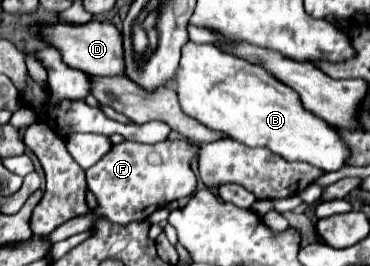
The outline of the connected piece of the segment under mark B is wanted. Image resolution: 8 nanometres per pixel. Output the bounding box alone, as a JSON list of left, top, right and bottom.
[176,42,352,172]

